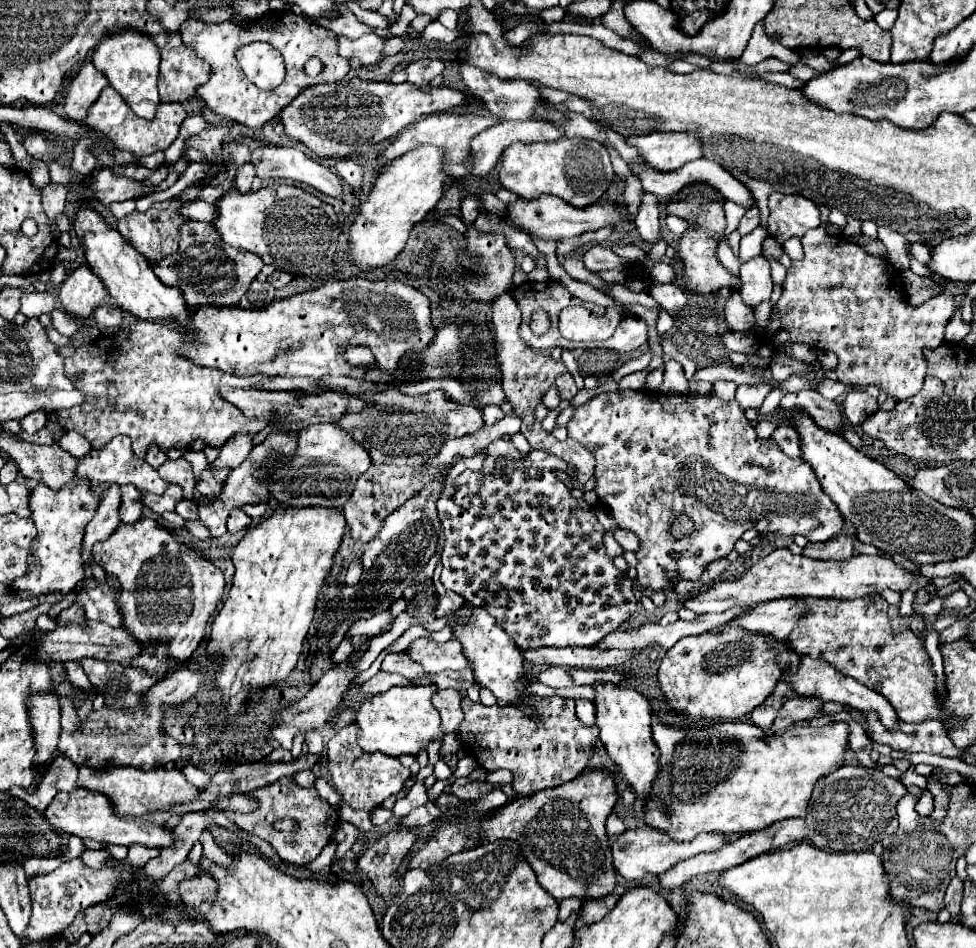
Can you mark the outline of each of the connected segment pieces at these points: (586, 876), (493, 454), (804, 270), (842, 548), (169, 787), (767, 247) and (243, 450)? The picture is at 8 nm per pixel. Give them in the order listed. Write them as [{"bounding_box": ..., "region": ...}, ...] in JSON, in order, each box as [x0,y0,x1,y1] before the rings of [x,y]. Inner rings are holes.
[{"bounding_box":[482,771,616,901],"region":[[[588,771],[578,775],[576,779],[538,791],[528,797],[516,797],[508,805],[500,807],[494,817],[482,823],[482,839],[496,841],[496,839],[514,839],[524,843],[524,855],[532,869],[538,875],[538,883],[544,887],[546,893],[550,893],[556,901],[562,899],[600,899],[614,891],[616,887],[616,869],[612,865],[612,849],[608,845],[608,833],[606,833],[606,817],[610,815],[614,803],[616,803],[616,785],[612,775],[606,771]]]},{"bounding_box":[484,439,524,471],"region":[[[498,439],[498,441],[490,443],[490,445],[486,447],[486,453],[488,453],[488,457],[486,457],[486,461],[484,461],[484,469],[486,469],[486,471],[492,471],[494,461],[496,461],[498,455],[508,455],[508,457],[514,457],[514,459],[524,457],[510,441],[504,441],[504,439]]]},{"bounding_box":[760,227,960,401],"region":[[[824,227],[810,229],[802,245],[804,259],[792,261],[782,283],[782,297],[764,331],[766,339],[760,341],[774,349],[774,345],[790,343],[790,333],[798,333],[798,341],[838,355],[838,381],[860,387],[878,385],[898,401],[914,397],[928,369],[924,349],[944,343],[946,323],[960,297],[946,289],[914,309],[906,303],[902,275],[886,259],[868,255],[842,235],[828,235]]]},{"bounding_box":[802,535,856,559],"region":[[[838,535],[830,541],[824,541],[824,543],[808,543],[802,551],[804,557],[810,557],[810,559],[848,559],[852,555],[856,555],[856,547],[854,547],[854,535]]]},{"bounding_box":[78,765,202,817],"region":[[[108,765],[106,771],[96,777],[90,767],[80,767],[80,777],[78,785],[84,789],[100,791],[110,797],[112,805],[116,805],[116,813],[120,815],[130,815],[130,817],[142,817],[148,811],[164,811],[180,803],[188,803],[196,799],[202,791],[186,781],[184,773],[180,769],[150,769],[142,771],[138,767],[116,767]]]},{"bounding_box":[762,237,784,261],"region":[[[766,237],[764,239],[764,243],[762,243],[762,257],[780,261],[780,255],[782,253],[784,253],[784,249],[780,245],[776,245],[776,241],[772,241],[772,237]]]},{"bounding_box":[210,433,254,469],"region":[[[238,433],[232,439],[228,439],[218,453],[218,459],[214,463],[210,463],[210,469],[234,469],[238,467],[248,453],[254,449],[254,441],[252,441],[252,433]]]}]

